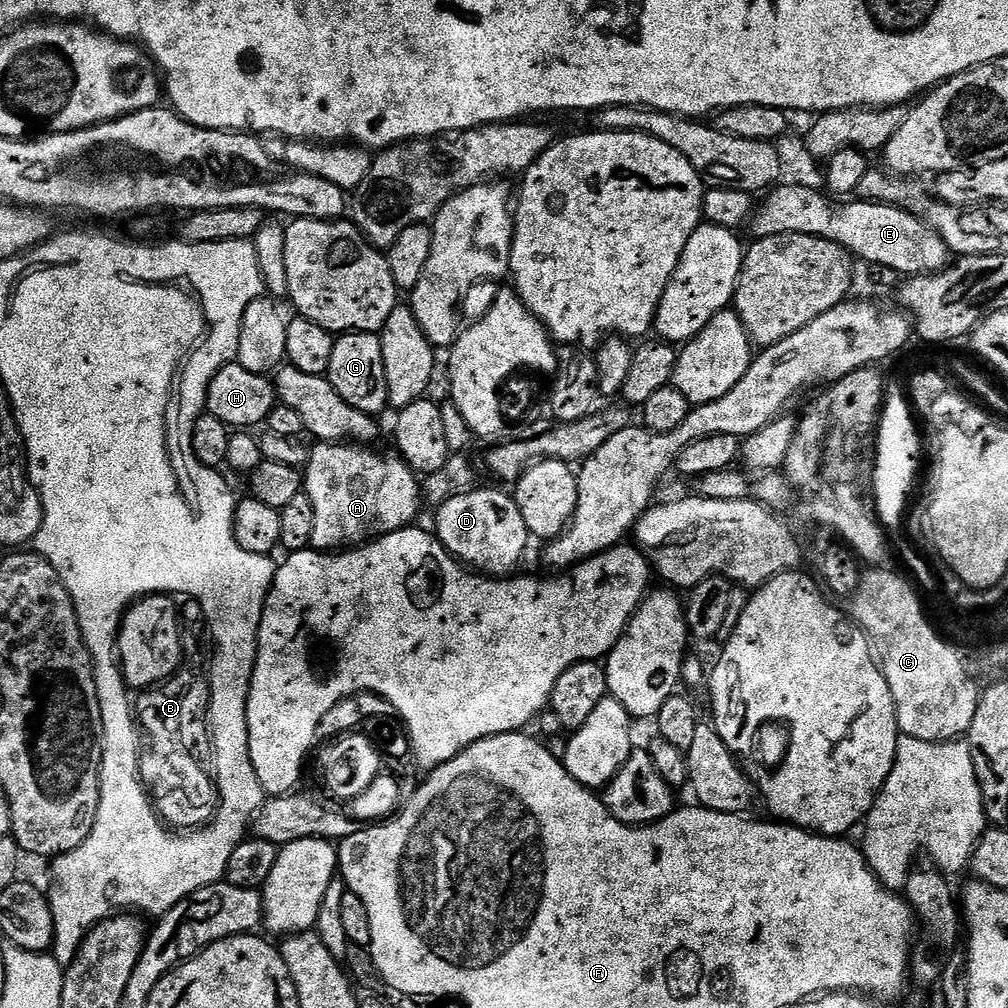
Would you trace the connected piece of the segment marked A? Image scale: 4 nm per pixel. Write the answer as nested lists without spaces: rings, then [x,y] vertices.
[[[345,442],[317,443],[303,469],[302,491],[314,506],[311,547],[317,552],[359,548],[373,540],[409,527],[422,507],[422,484],[417,473],[399,455],[383,456],[371,447]]]

